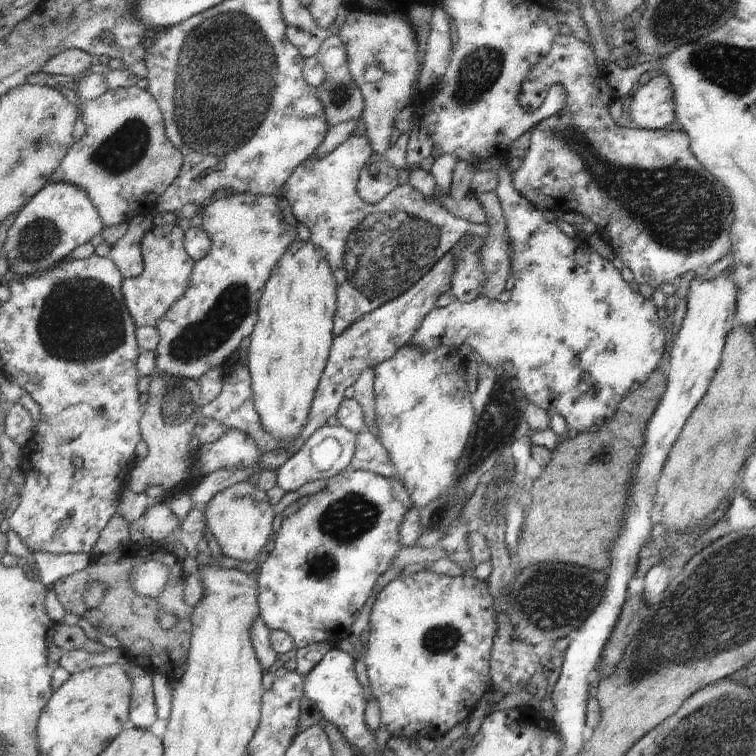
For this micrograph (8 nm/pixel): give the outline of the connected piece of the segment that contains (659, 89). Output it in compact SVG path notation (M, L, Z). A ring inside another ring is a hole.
M659 73L638 88L628 111L636 128L655 131L670 126L677 118L669 78Z

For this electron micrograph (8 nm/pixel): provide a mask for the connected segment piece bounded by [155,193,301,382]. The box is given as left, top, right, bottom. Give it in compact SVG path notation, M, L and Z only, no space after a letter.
M234 193L232 197L218 196L211 205L202 209L204 227L212 237L212 252L197 261L194 282L187 294L171 308L158 324L162 340L156 352L156 371L160 376L173 376L198 381L210 371L225 367L238 353L238 348L246 338L251 338L256 330L268 281L283 256L298 242L298 226L301 221L296 216L295 207L288 197L280 195L255 195Z

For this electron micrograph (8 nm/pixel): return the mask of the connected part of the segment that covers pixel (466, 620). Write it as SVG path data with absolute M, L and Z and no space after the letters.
M428 570L395 578L378 594L364 660L379 702L382 726L386 726L392 736L437 740L476 710L478 702L491 689L493 678L493 648L499 634L494 602L488 581L478 577L444 576Z

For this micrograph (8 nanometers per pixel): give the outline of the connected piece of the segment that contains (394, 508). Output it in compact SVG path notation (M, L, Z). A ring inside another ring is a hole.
M351 468L330 479L327 489L325 488L319 493L313 494L310 498L310 502L304 505L293 516L286 519L280 519L274 550L264 558L259 567L258 574L261 596L261 615L266 619L268 626L273 630L289 632L294 637L298 650L326 641L338 644L342 640L350 638L350 636L354 634L354 624L356 624L358 618L362 616L362 610L364 610L364 606L368 604L368 600L370 600L370 596L372 596L374 592L374 588L378 586L382 574L386 574L386 572L393 567L400 551L404 548L403 542L401 541L401 528L404 519L407 518L414 506L416 506L416 504L413 500L413 496L402 480L398 480L394 477L385 477L373 473L372 471L359 471L356 468Z

